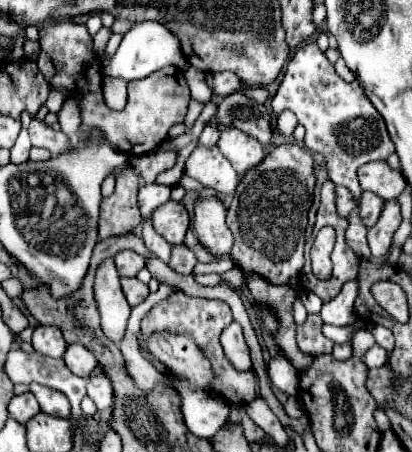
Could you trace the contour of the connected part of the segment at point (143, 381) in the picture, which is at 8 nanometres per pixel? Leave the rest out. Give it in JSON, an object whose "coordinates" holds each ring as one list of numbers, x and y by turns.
{"coordinates":[[161,285,157,293,151,293,151,295,147,297,145,303,133,307,133,311,131,311,128,320,123,339,123,349,121,349,121,351,123,351,123,357,125,357,125,361,127,361,127,371,129,371,129,375,135,379,135,383,137,383,139,387,145,389,145,392,151,391,153,385,155,385,157,381,163,381,163,375,161,375,161,373,159,373,159,371,143,357,143,355,141,355,141,351,139,351,139,347,137,347,141,319,143,319,145,313,155,305,155,301,165,299,173,289,177,289,177,287]]}

